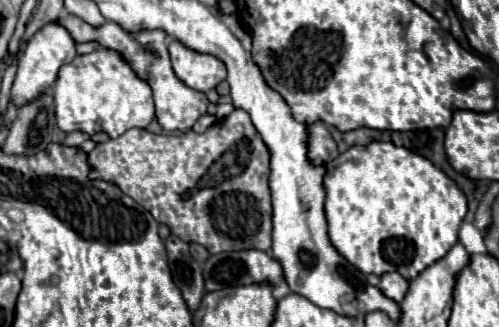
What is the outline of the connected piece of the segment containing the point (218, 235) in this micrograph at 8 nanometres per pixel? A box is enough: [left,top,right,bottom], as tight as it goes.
[87,109,271,253]

